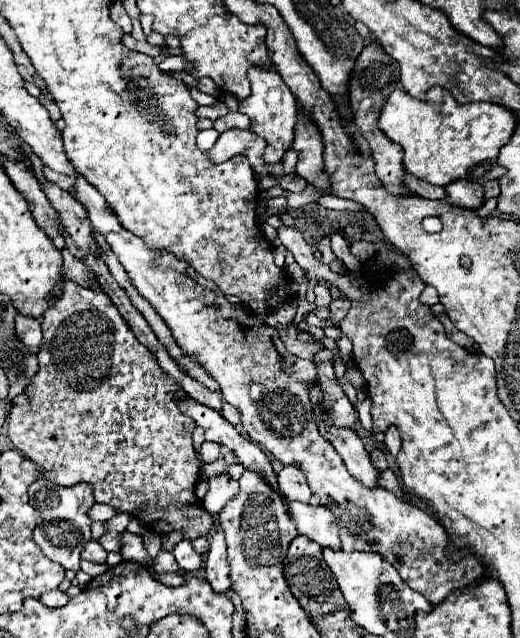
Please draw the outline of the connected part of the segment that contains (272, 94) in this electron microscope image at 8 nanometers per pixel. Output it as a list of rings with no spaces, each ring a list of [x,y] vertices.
[[[251,67],[249,69],[249,81],[251,81],[251,95],[239,103],[239,111],[249,115],[251,129],[259,137],[267,141],[267,151],[265,151],[265,161],[275,163],[279,161],[285,151],[293,143],[293,131],[297,123],[297,101],[289,87],[283,83],[281,75],[277,75],[271,69],[263,67]]]

